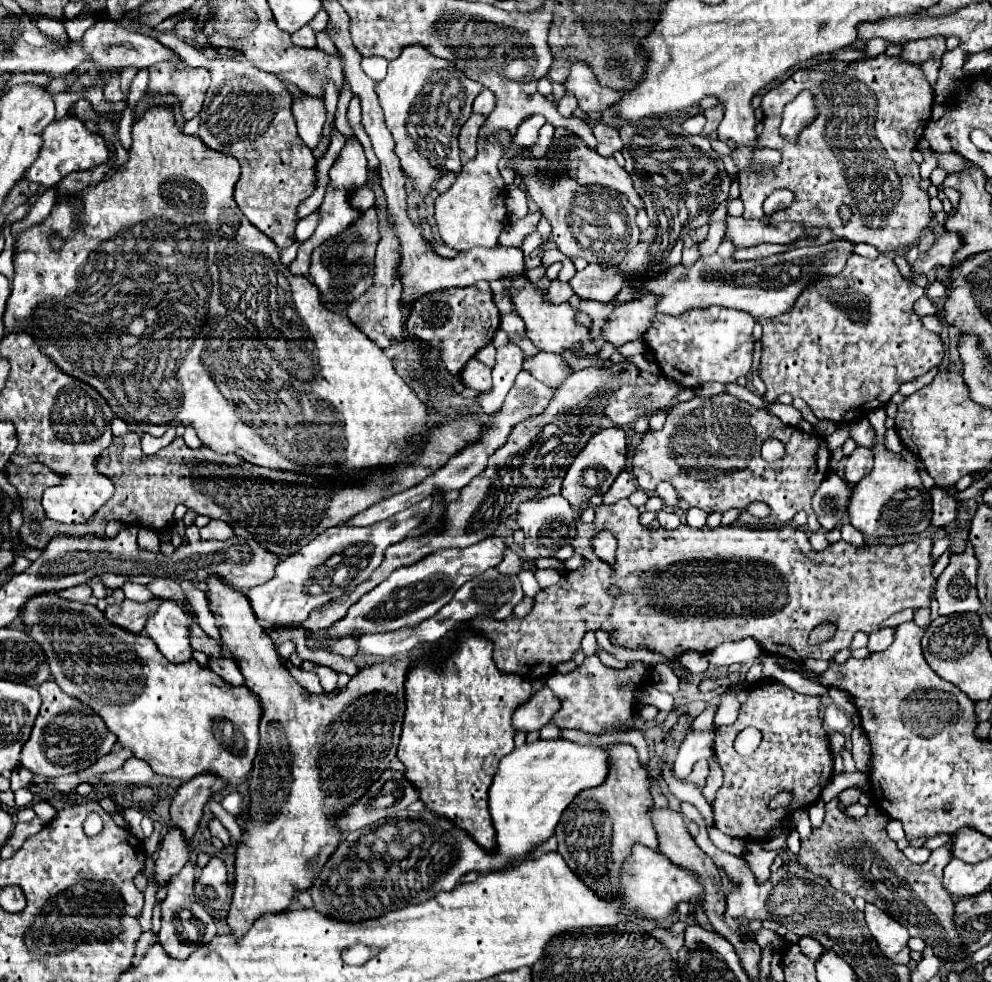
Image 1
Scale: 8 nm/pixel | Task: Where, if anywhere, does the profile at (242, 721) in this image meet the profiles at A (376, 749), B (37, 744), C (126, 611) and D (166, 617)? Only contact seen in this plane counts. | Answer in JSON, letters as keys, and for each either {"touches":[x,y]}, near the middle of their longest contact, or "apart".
{"A":{"touches":[258,725]},"B":{"touches":[87,706]},"C":{"touches":[119,626]},"D":{"touches":[161,653]}}

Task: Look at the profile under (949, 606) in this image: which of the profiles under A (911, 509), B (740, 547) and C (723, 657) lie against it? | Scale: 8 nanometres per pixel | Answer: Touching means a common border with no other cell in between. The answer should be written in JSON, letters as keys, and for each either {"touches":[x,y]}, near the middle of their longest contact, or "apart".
{"A":"apart","B":{"touches":[934,588]},"C":"apart"}

